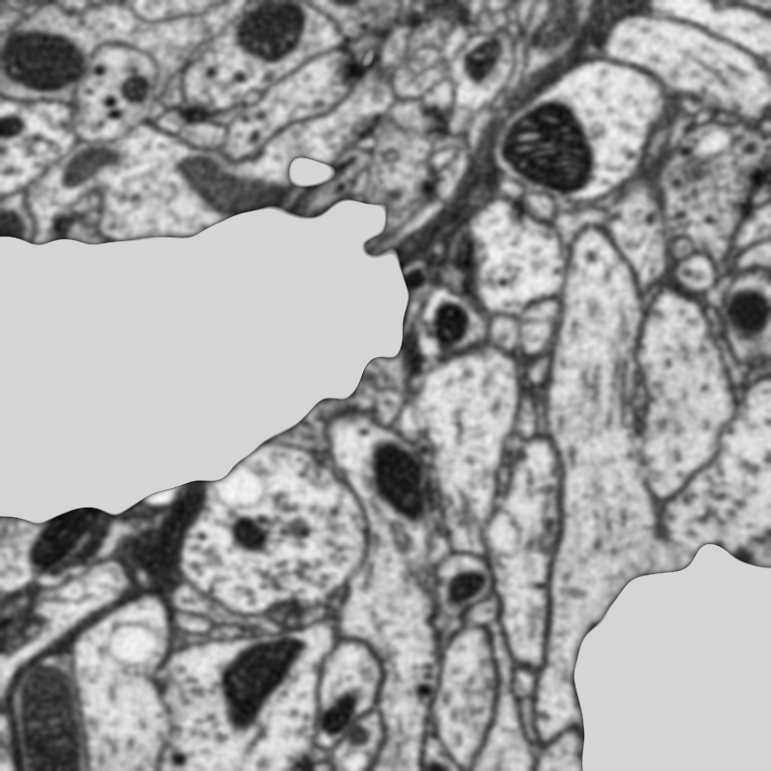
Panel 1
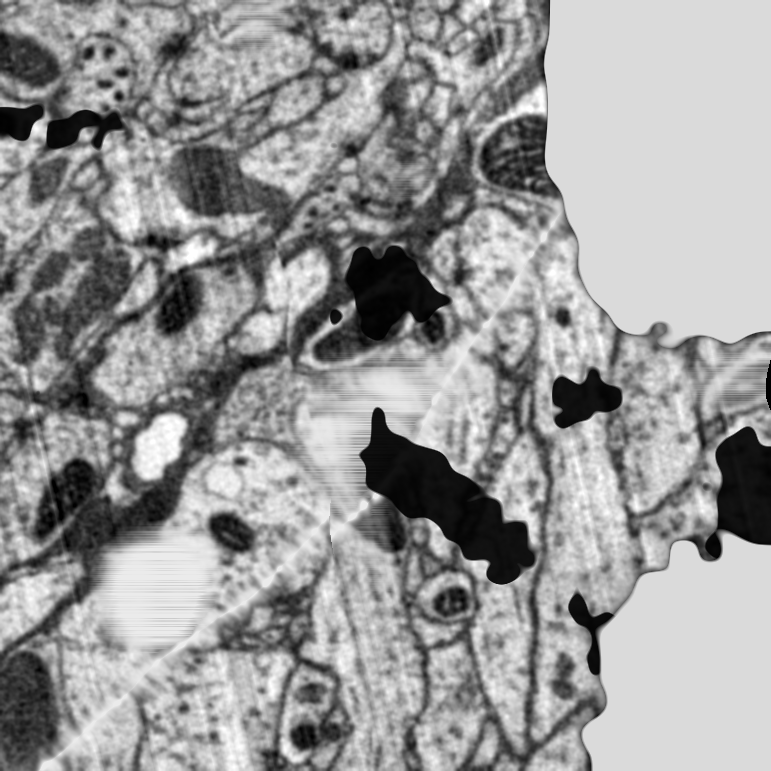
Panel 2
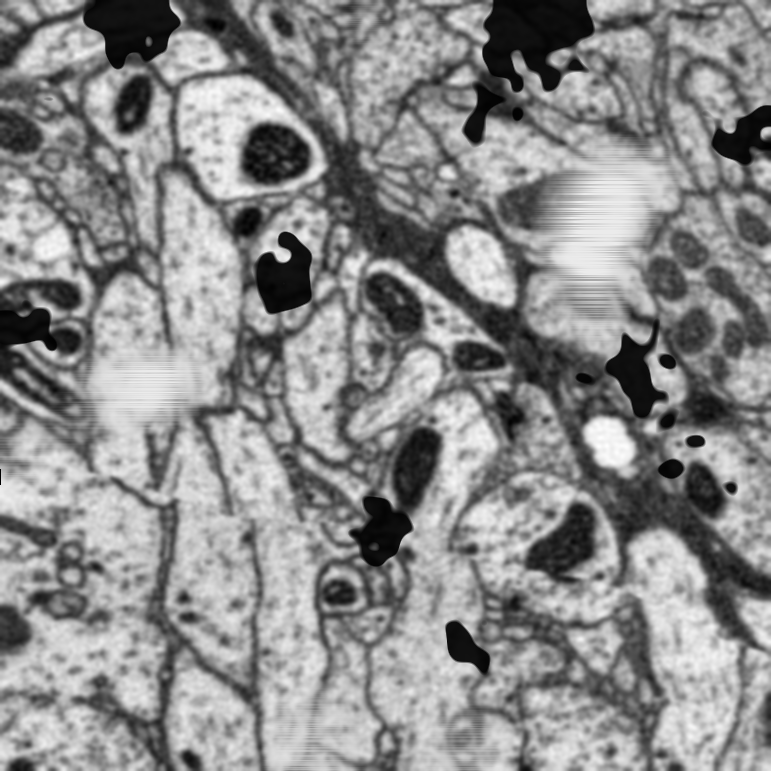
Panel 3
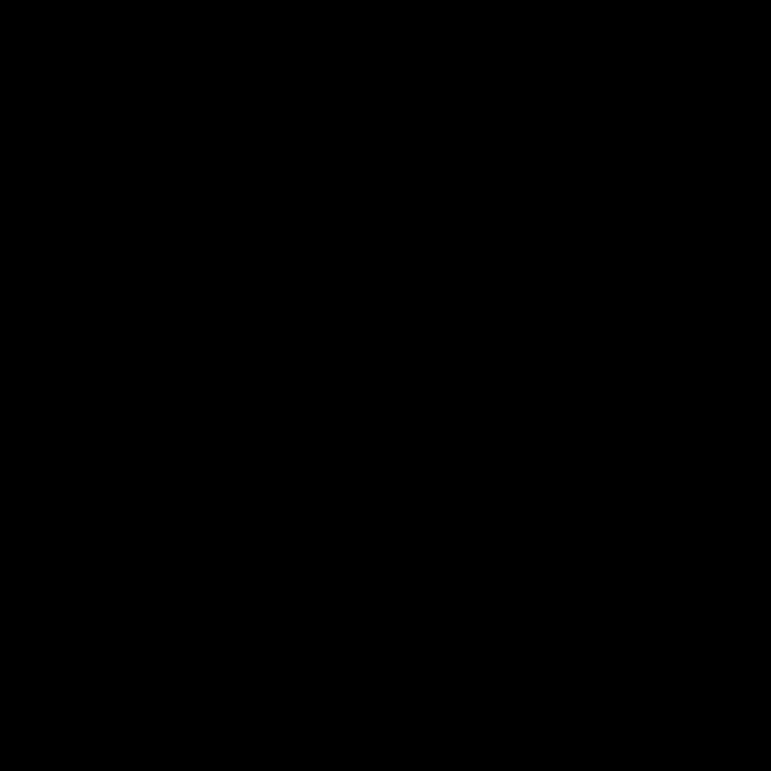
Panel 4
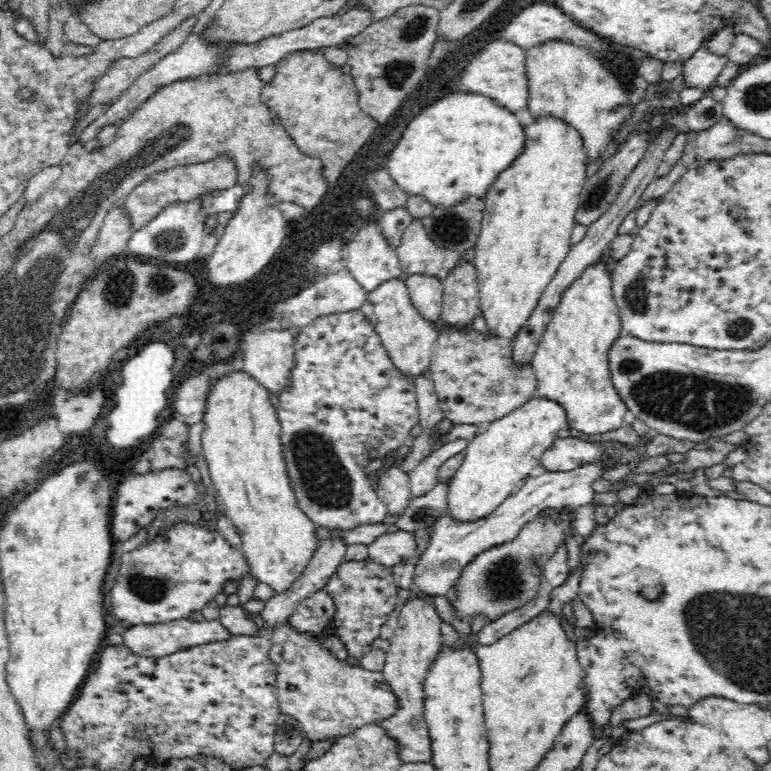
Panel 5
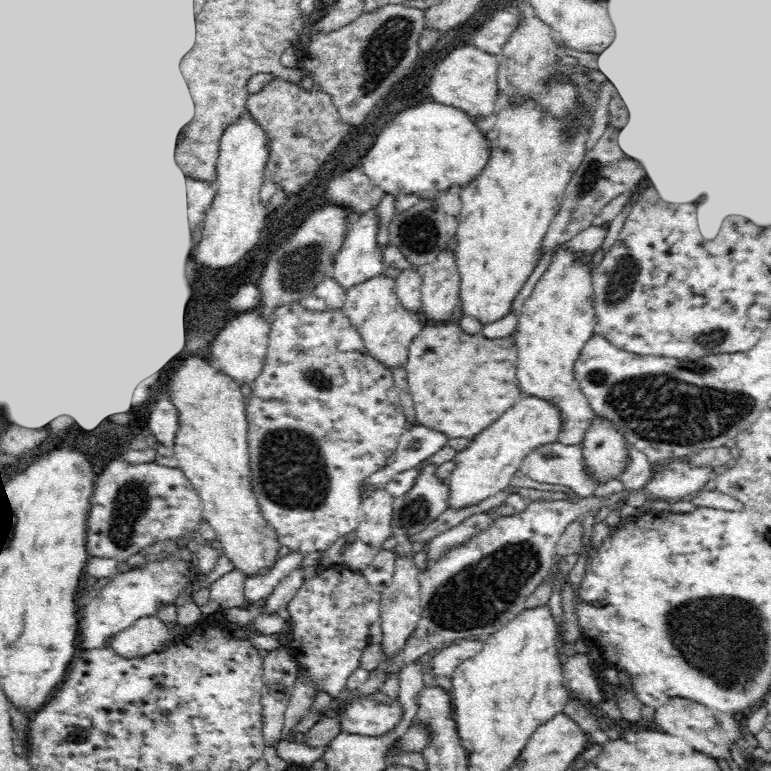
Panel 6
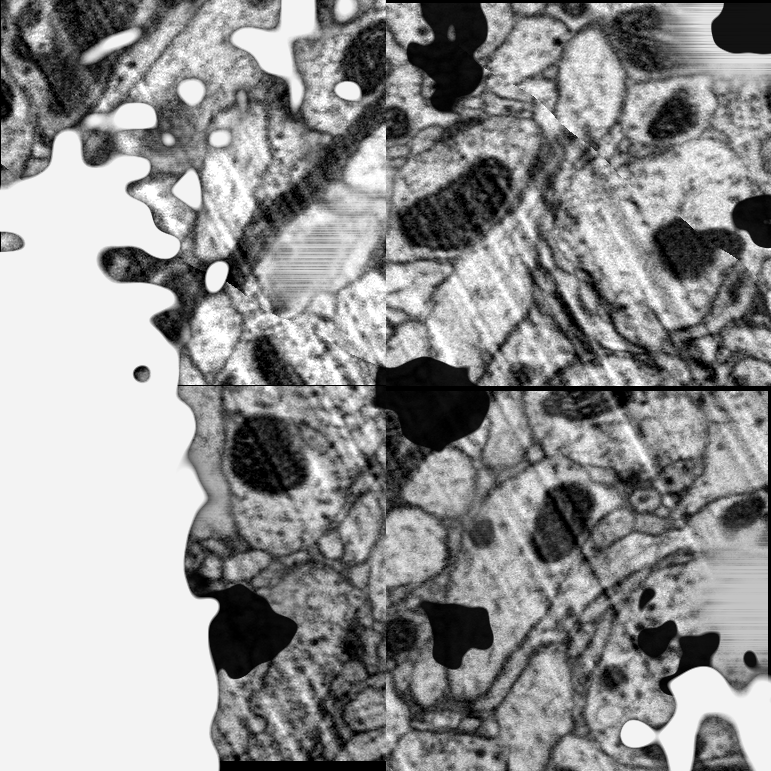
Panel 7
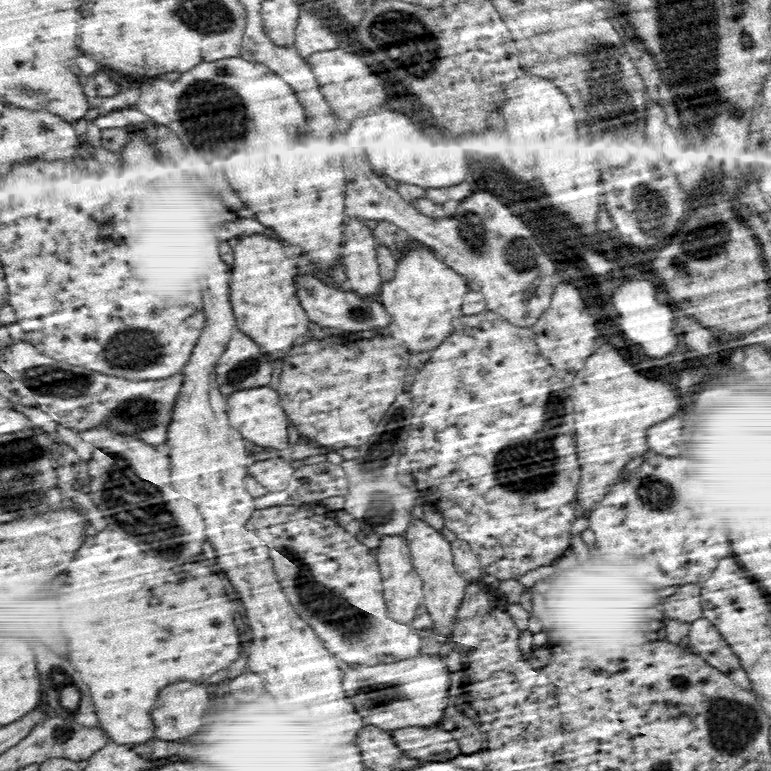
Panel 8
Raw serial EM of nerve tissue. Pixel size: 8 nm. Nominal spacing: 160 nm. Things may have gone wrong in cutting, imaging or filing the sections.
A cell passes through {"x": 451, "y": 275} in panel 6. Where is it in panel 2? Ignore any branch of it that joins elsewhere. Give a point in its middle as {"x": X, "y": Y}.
{"x": 513, "y": 337}

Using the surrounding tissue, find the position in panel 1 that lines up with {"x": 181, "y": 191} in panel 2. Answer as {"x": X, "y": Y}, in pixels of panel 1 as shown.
{"x": 178, "y": 207}

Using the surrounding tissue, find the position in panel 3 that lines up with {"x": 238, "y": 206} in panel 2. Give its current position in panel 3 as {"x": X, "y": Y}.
{"x": 524, "y": 219}

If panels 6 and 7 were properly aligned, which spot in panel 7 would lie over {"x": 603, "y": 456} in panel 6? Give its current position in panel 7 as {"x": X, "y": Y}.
{"x": 612, "y": 80}

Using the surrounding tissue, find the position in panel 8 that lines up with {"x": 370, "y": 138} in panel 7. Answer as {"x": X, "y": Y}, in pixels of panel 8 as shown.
{"x": 390, "y": 131}

